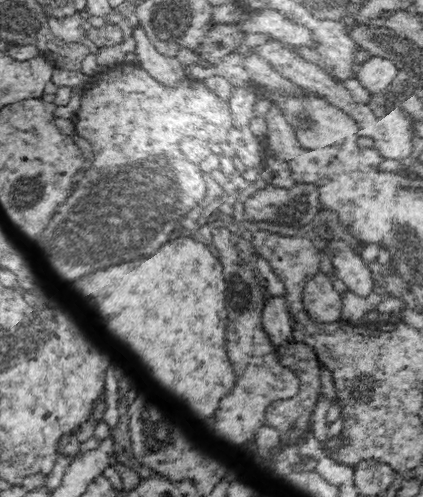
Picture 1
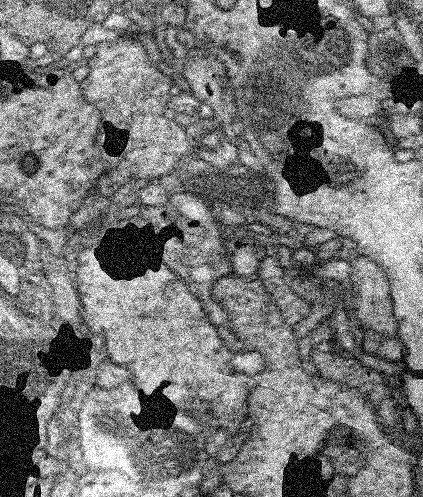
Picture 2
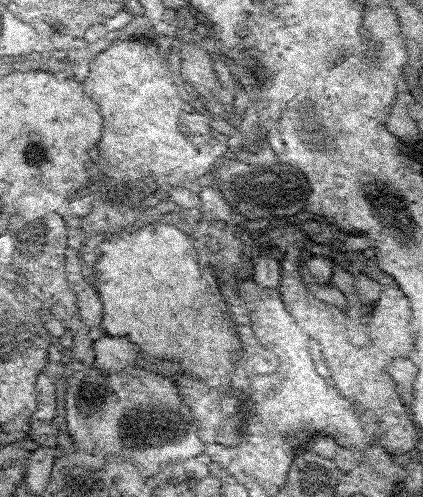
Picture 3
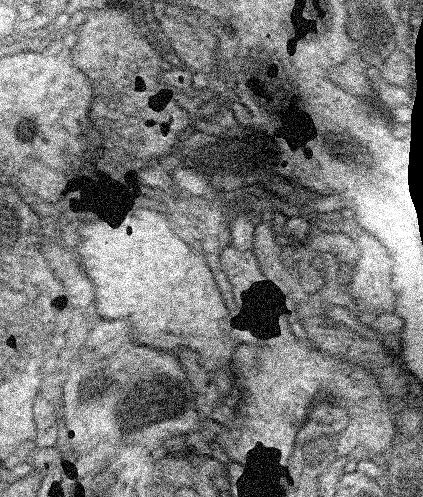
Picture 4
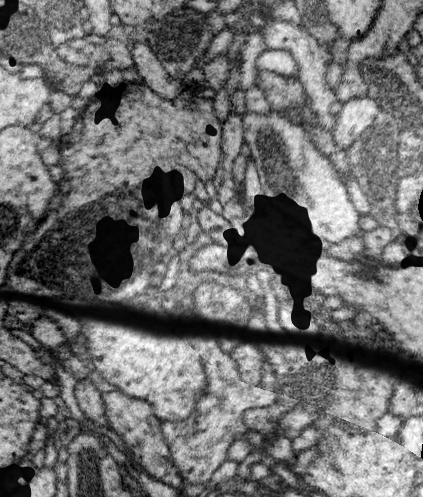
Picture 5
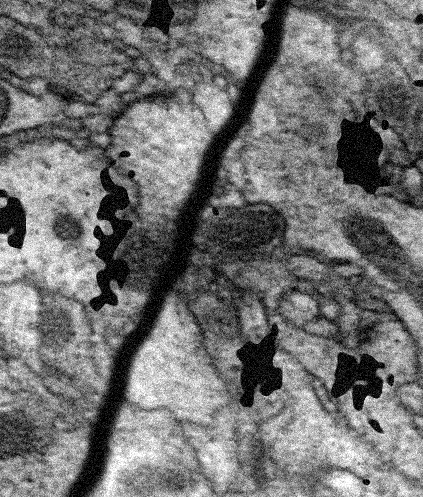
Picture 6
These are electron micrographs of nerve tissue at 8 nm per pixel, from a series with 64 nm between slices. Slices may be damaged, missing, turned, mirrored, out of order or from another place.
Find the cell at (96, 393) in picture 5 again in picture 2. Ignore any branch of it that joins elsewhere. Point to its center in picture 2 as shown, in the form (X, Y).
(56, 270)

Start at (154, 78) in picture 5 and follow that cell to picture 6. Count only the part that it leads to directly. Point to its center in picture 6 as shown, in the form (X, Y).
(216, 105)

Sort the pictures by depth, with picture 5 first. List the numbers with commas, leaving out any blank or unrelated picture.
5, 1, 6, 3, 4, 2

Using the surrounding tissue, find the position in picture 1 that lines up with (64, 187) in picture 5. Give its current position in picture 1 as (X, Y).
(85, 156)

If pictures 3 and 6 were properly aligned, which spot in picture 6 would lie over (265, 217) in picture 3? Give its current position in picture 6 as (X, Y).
(240, 257)

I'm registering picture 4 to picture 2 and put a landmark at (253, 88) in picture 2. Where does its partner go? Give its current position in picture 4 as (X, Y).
(247, 58)

